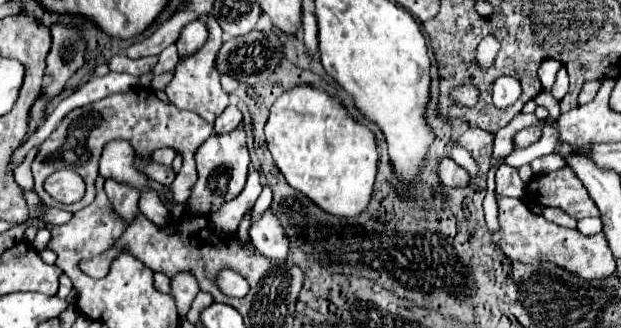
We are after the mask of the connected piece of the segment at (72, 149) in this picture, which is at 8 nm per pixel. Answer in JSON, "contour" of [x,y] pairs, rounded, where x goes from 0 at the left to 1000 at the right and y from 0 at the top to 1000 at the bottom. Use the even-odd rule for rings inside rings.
{"contour":[[[206,274],[200,287],[177,287],[158,311],[148,311],[142,323],[110,341],[100,360],[97,384],[81,409],[81,421],[64,439],[61,470],[48,506],[52,537],[55,537],[55,579],[61,585],[68,616],[81,634],[100,634],[100,640],[122,646],[122,640],[142,628],[155,598],[151,549],[158,543],[158,488],[161,488],[167,445],[177,427],[203,427],[203,433],[209,433],[209,445],[219,463],[216,512],[222,524],[232,512],[235,482],[254,451],[277,451],[277,457],[283,457],[283,470],[293,476],[293,488],[296,488],[293,512],[290,512],[287,537],[280,543],[280,555],[274,561],[274,579],[277,579],[280,616],[296,622],[306,598],[306,573],[312,567],[312,555],[319,543],[312,457],[319,457],[319,445],[325,445],[325,433],[332,433],[332,421],[338,421],[338,409],[341,409],[341,378],[329,372],[325,360],[319,360],[309,341],[287,335],[274,311],[261,311],[245,274]],[[100,512],[129,518],[129,537],[135,549],[142,543],[138,549],[138,598],[122,622],[97,622],[71,579],[71,549]]]}

